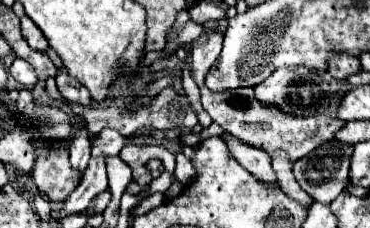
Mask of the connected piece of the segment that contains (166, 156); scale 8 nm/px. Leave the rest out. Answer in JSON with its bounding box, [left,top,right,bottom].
[119,145,175,193]

